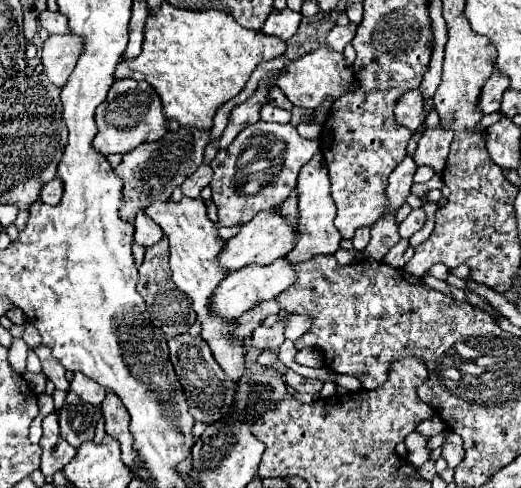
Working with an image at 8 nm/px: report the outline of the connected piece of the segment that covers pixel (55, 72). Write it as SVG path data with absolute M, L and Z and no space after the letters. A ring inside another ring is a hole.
M73 34L49 36L49 40L43 46L43 58L41 58L43 72L53 84L63 86L81 54L83 54L81 36L73 36Z

